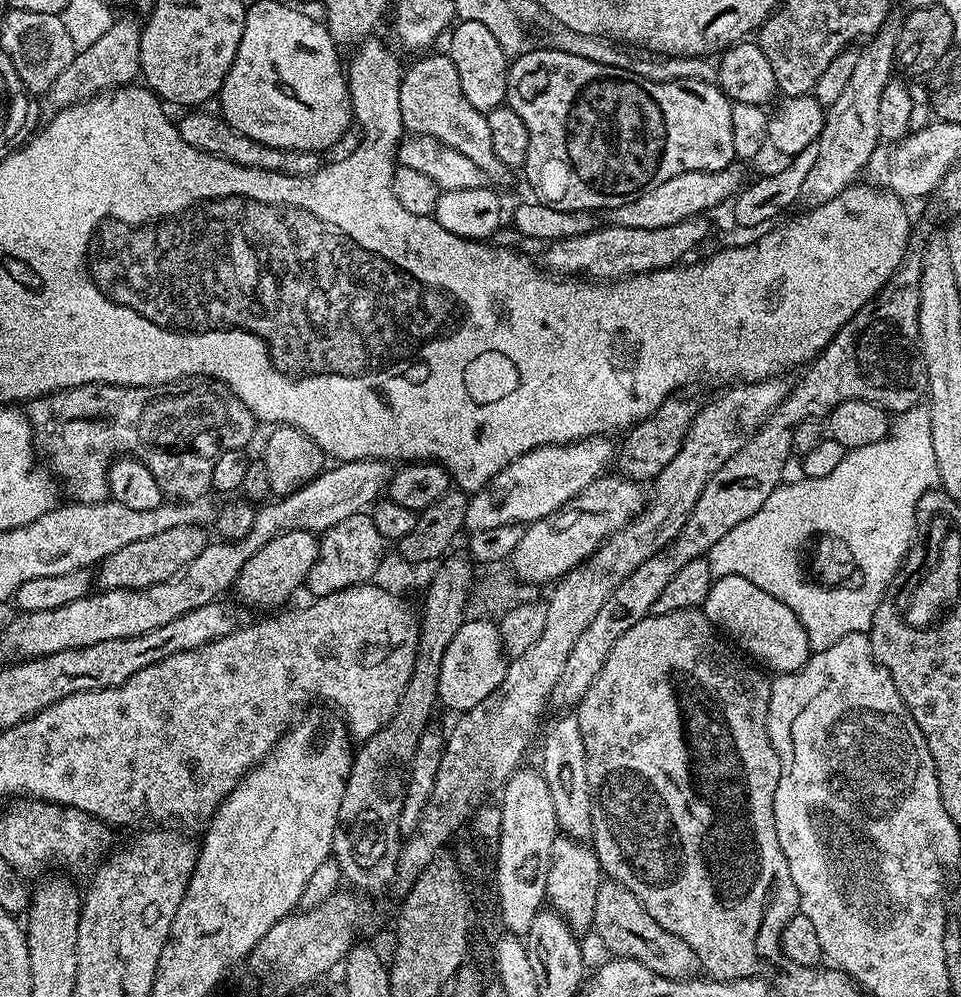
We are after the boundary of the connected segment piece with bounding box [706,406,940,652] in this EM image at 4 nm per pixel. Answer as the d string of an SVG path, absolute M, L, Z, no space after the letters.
M917 406L899 413L891 421L888 435L878 442L870 442L870 446L847 449L842 462L838 464L833 473L826 474L826 478L799 479L793 484L781 483L780 487L774 490L774 494L770 494L770 498L766 498L766 502L762 502L762 506L755 515L746 518L746 522L738 522L738 526L734 526L734 530L730 530L730 534L726 534L720 541L714 542L714 546L708 551L706 559L713 577L741 576L742 578L750 578L750 582L754 582L754 586L758 586L758 590L766 590L766 594L774 594L774 598L778 598L778 602L786 602L786 606L790 606L790 610L794 610L794 614L798 614L802 626L806 626L812 651L821 652L830 646L834 646L834 642L838 642L838 638L846 638L846 634L871 633L874 610L878 610L884 593L888 591L889 584L896 577L900 565L904 563L904 558L908 555L909 548L912 547L916 534L916 507L918 502L922 498L922 494L926 494L929 490L937 487L940 479L938 462L934 462L934 442L930 438L929 409L924 406Z

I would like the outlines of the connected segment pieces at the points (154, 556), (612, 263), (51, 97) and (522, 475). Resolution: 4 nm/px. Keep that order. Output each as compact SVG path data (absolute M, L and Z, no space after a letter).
M199 524L174 526L174 530L162 530L154 538L142 538L142 542L130 542L114 554L110 554L98 565L98 584L101 589L109 588L149 588L160 582L166 582L182 572L186 565L194 562L198 554L210 542L210 536Z
M707 215L690 216L672 226L658 226L658 230L634 230L634 226L595 227L584 236L557 240L547 245L544 260L556 274L580 274L596 282L623 280L640 272L653 272L679 265L708 234Z
M131 15L113 19L110 30L94 42L94 46L77 51L76 57L54 78L54 82L43 93L45 117L51 118L63 108L69 108L75 104L81 104L92 96L98 96L114 88L122 88L133 83L132 80L141 75L140 55L142 54L142 38L140 30L142 24L139 19Z
M607 435L587 436L585 440L576 440L573 444L557 442L555 444L543 444L510 462L497 474L495 478L489 480L484 487L471 493L468 496L468 505L466 506L466 516L464 518L464 528L469 533L478 530L494 530L494 526L506 526L507 524L523 524L525 526L534 523L536 520L546 518L546 514L554 514L570 498L574 498L590 482L594 482L598 477L605 475L604 468L613 463L614 444L611 444Z

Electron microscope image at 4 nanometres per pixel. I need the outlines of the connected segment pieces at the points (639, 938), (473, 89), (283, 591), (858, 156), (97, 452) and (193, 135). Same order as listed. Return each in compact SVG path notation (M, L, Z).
M611 878L605 879L598 890L592 926L594 936L612 951L609 953L613 957L642 962L642 966L646 966L646 970L650 970L655 976L687 980L695 977L700 968L700 960L694 950L690 950L690 946L686 946L682 938L670 934L670 930L662 930L662 926L658 926L658 922L650 918L646 906L642 906L642 902L638 902L638 898L634 898L634 894L626 890L626 886Z
M462 20L451 29L451 36L452 41L446 52L452 57L454 70L458 70L458 82L462 82L462 94L466 94L466 102L470 102L474 110L485 114L501 107L508 99L506 82L510 58L502 50L502 46L498 46L494 34L490 34L490 30L486 30L486 26L481 26L478 22Z
M294 530L286 534L278 534L274 538L270 538L270 542L266 542L266 546L262 546L262 550L258 550L258 554L254 554L254 558L250 558L250 562L246 562L246 566L242 566L242 570L238 574L234 585L234 593L244 604L249 604L252 608L272 608L268 610L276 610L284 604L299 588L305 587L310 570L314 566L314 562L318 558L318 550L320 542L315 532L303 532L302 530Z
M890 18L880 27L880 31L867 41L865 48L859 49L860 57L853 72L842 89L838 102L827 105L824 125L816 145L818 158L802 182L800 200L808 206L830 202L843 188L848 188L868 167L870 154L874 154L877 144L881 143L878 130L878 102L886 82L893 79L896 64L896 47L900 37L901 21Z
M83 384L77 388L62 388L27 401L26 415L32 427L37 453L48 456L46 464L61 481L68 483L73 501L98 504L109 499L108 466L117 455L116 440L124 436L124 428L136 424L140 404L148 400L148 392L127 388L121 384Z
M188 110L181 120L178 120L180 137L182 142L194 146L211 156L226 158L235 164L241 164L247 168L264 168L268 172L284 172L287 176L309 176L321 167L322 160L314 152L287 152L281 148L271 148L262 142L254 142L254 138L246 138L234 130L224 120L223 116L214 113L206 113L201 110Z

